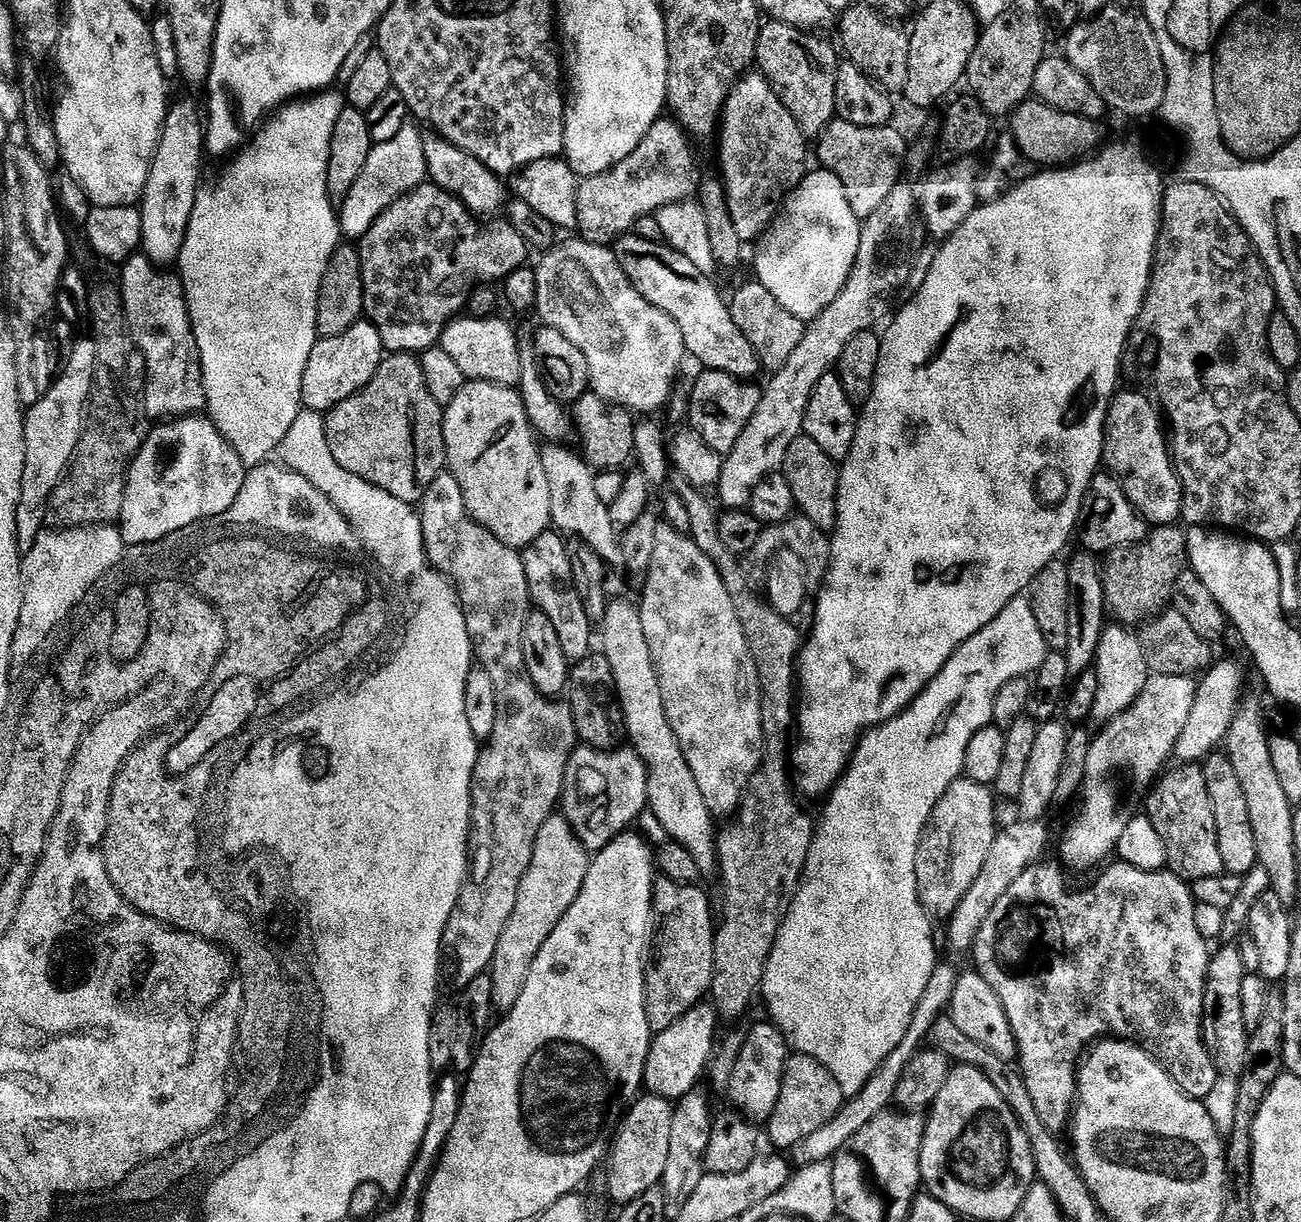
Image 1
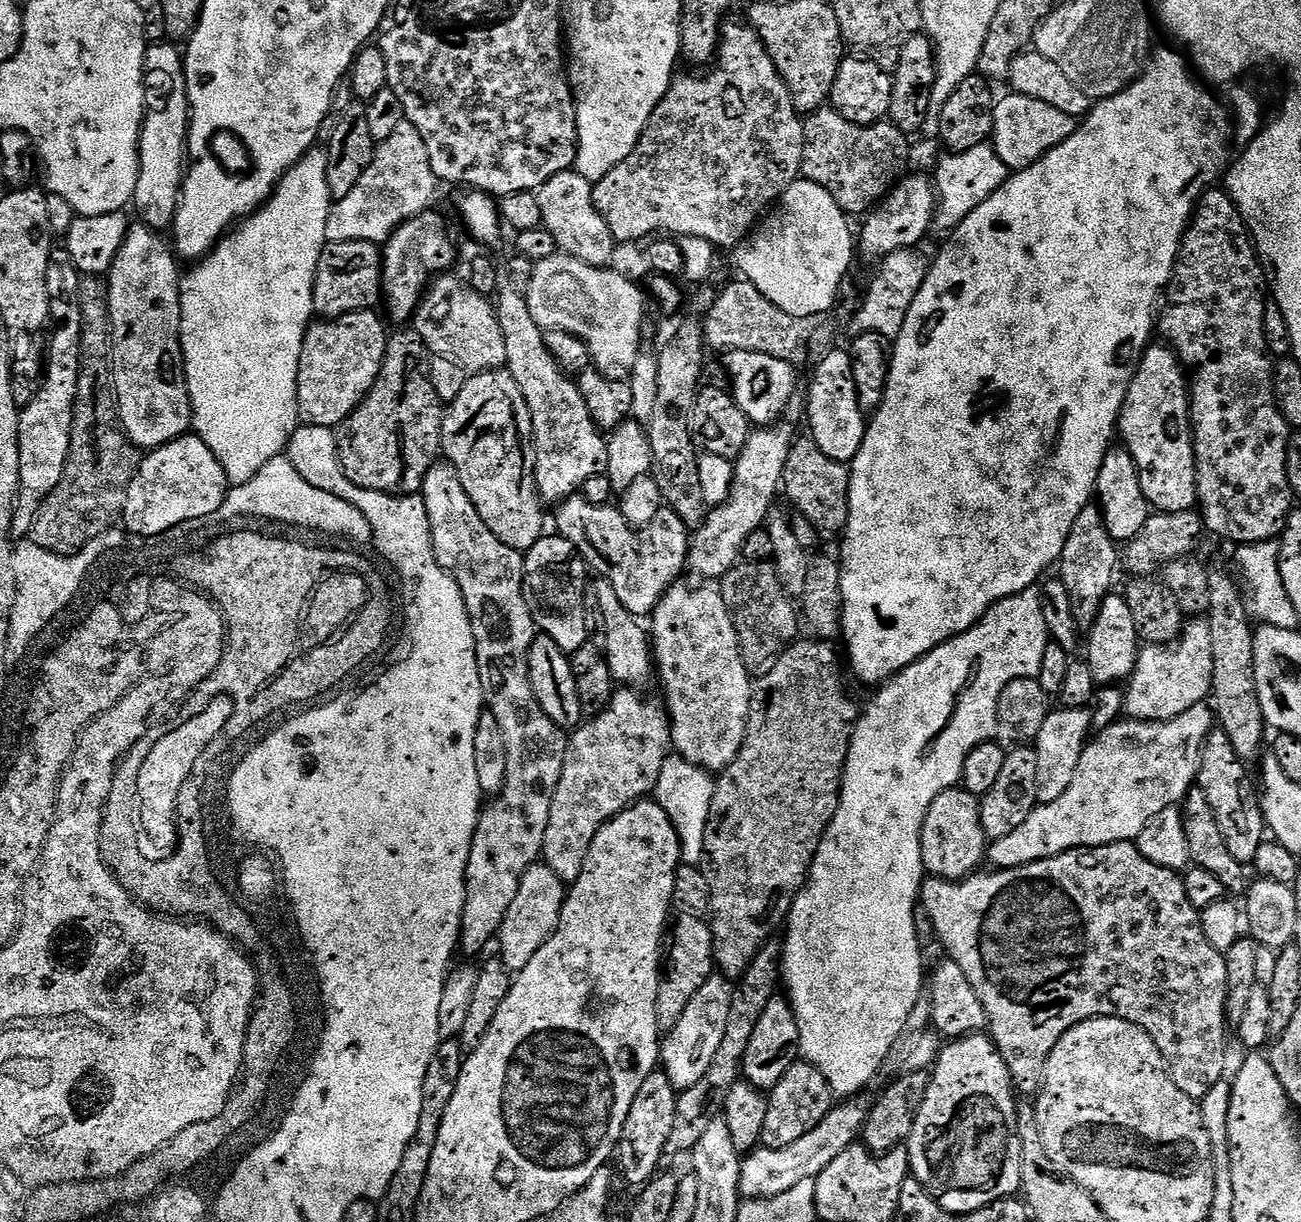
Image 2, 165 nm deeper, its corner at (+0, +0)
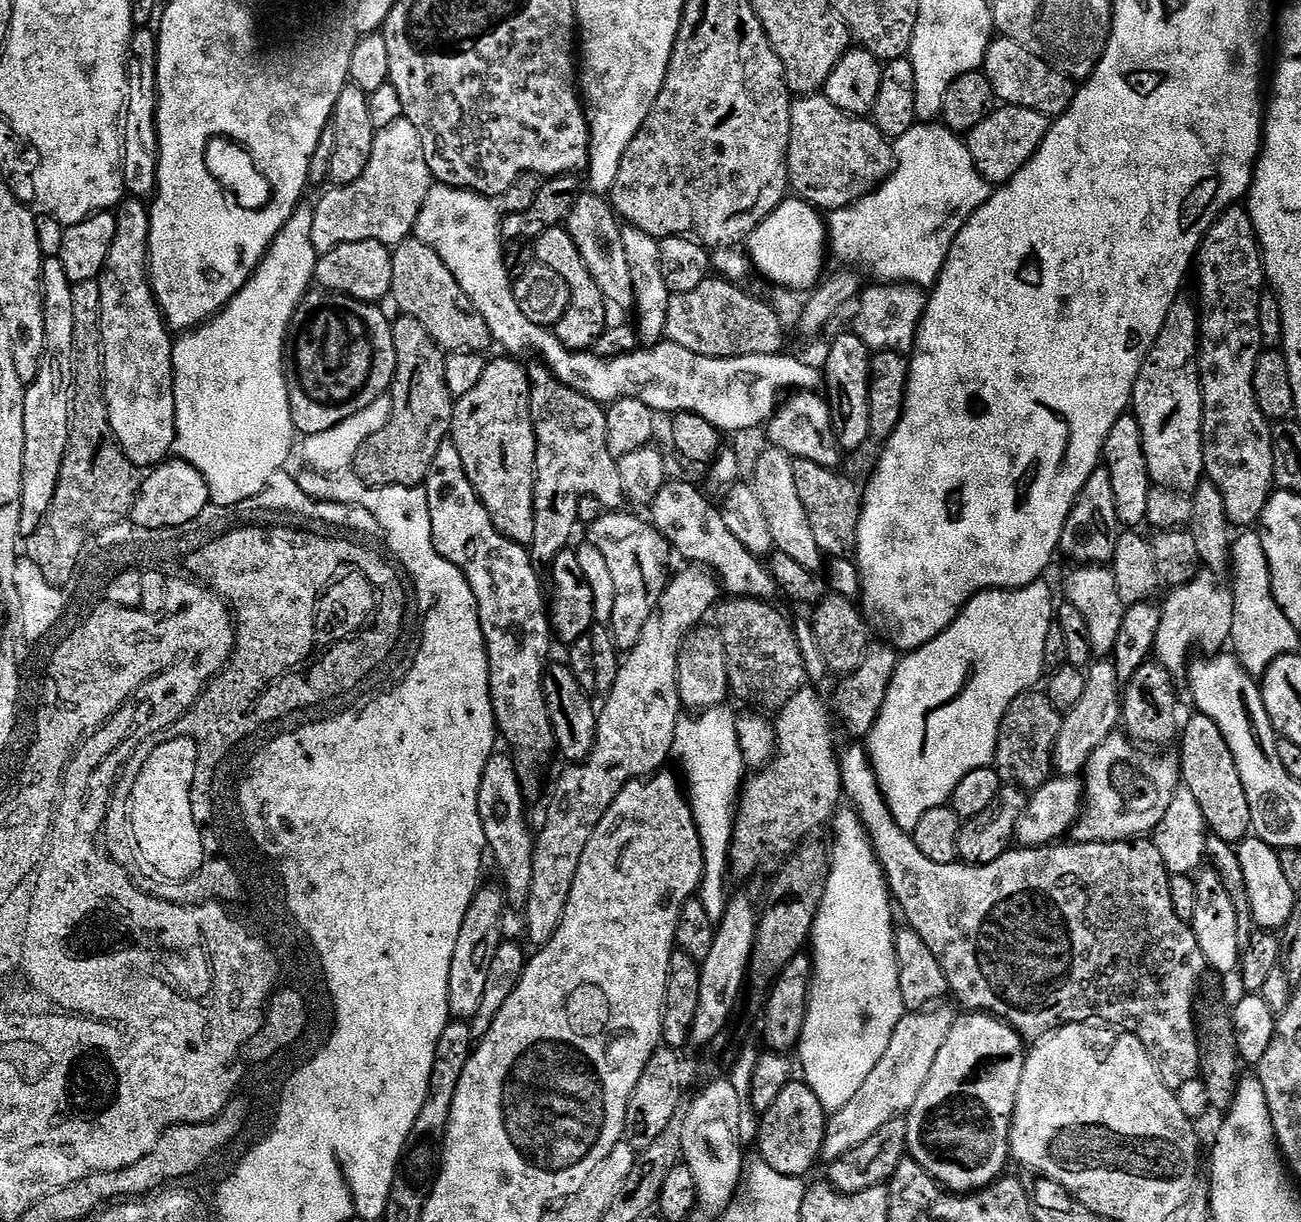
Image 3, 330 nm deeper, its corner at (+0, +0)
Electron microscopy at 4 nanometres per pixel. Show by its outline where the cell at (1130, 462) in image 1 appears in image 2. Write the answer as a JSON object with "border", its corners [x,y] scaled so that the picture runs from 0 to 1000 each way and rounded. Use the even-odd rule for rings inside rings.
{"border":[[[885,280],[879,286],[879,291],[873,300],[872,309],[867,314],[865,329],[861,333],[859,357],[863,366],[875,381],[875,391],[878,394],[878,404],[889,419],[915,419],[920,415],[919,408],[919,366],[916,361],[916,336],[915,333],[915,311],[902,285],[897,281]]]}

